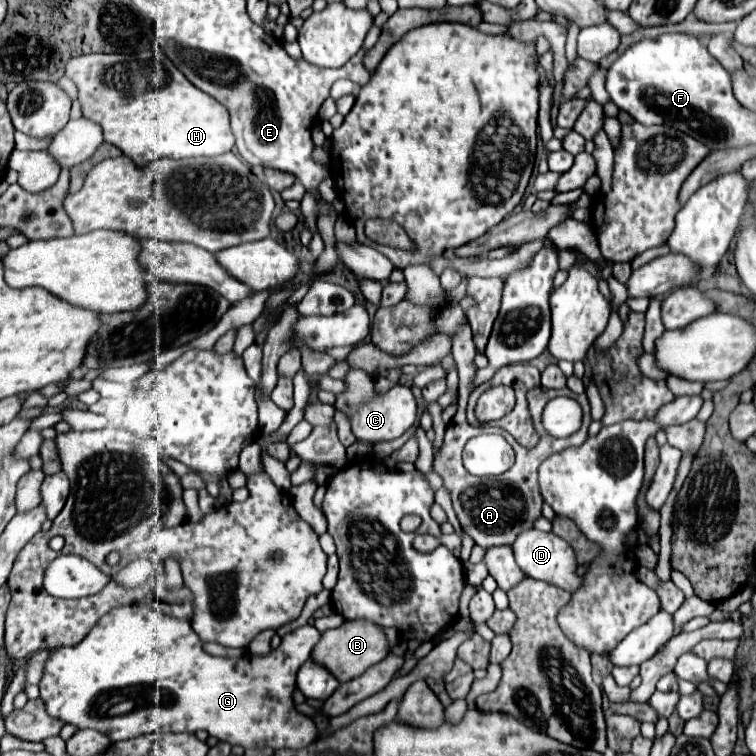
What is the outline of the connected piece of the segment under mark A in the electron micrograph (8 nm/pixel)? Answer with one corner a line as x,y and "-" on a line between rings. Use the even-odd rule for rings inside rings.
534,387
528,391
528,401
530,401
530,413
532,413
532,419
534,419
534,427
536,431
540,433
540,443
536,449
524,449
520,447
512,437
506,437
508,443
514,447
516,451
516,463
512,465
510,471
498,475
498,477
474,477
470,475
464,465
462,465
462,449
466,445
468,439
480,435
480,433
488,433
492,429
478,429
478,427
472,427
468,421
466,421
466,399
460,399
458,397
458,413
456,417
448,423
446,427
446,433
444,433
444,443
442,447
434,453
434,465
432,465
432,471
438,473
444,481
444,487
448,489
450,493
450,499
452,499
452,507
456,511
456,517
462,525
462,529
478,543
482,545
484,549
492,547
492,545
512,545
516,535
520,531
526,531
526,529
532,529
532,523
534,519
538,519
542,513
542,495
540,495
540,489
538,489
538,467
540,463
550,457
552,453
558,453
562,451
562,447
572,447
572,445
582,445
586,439
588,439
588,427
592,423
592,417
590,417
590,405
588,405
588,399
586,395
576,395
572,393
568,387
564,387
562,391
554,391
554,389
544,389
544,387
-
558,395
566,395
566,397
572,397
576,399
580,405
582,405
582,411
584,411
584,421
582,421
582,429
578,433
574,433
572,437
566,437
566,439
556,439
552,435
548,435
544,431
544,425
542,425
542,411
544,411
544,405
558,397

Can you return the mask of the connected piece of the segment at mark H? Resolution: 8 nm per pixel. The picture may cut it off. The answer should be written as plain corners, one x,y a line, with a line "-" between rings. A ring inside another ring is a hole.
142,51
134,55
124,53
98,53
82,55
66,65
66,77
78,87
78,101
86,119
102,125
104,141
116,145
136,165
146,165
162,157
184,159
184,157
216,157
234,147
234,135
230,131
230,113
208,93
194,87
164,53

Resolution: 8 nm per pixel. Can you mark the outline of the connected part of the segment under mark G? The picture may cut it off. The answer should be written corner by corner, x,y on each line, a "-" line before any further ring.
118,605
114,607
114,611
108,611
86,635
86,639
74,647
60,647
46,663
44,669
44,677
40,681
40,697
46,703
46,709
52,717
62,719
64,723
72,723
78,729
98,729
102,733
106,733
112,741
122,741
122,739
132,739
144,733
194,733
198,729
204,729
206,733
210,733
212,737
220,739
220,741
228,741
230,745
242,745
244,749
264,749
264,747
272,747
274,751
278,749
302,749
308,747
316,737
318,737
318,729
316,723
306,717
304,713
300,713
296,709
296,703
292,701
292,693
296,689
296,673
302,667
302,663
306,663
310,659
312,647
318,643
320,639
320,631
312,625
304,625
288,635
284,635
282,643
278,649
272,649
268,655
254,655
252,657
246,653
238,659
226,659
226,657
214,657
208,655
202,649
202,641
198,639
198,635
194,633
194,629
190,627
190,621
180,621
174,619
172,615
164,615
162,611
152,609
150,605

